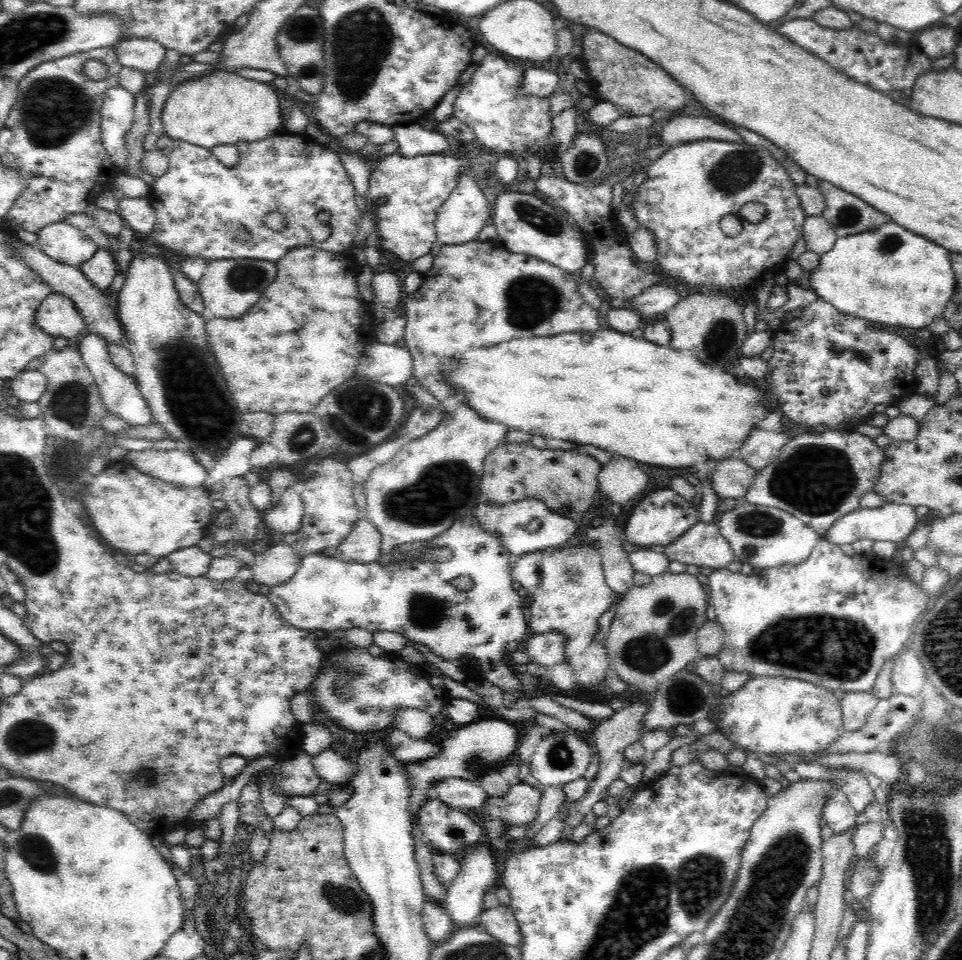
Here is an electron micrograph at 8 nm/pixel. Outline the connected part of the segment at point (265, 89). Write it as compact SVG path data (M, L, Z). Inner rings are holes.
M218 70L172 89L162 108L162 125L170 138L205 149L242 140L256 142L286 131L281 96L273 84L246 79L234 71Z

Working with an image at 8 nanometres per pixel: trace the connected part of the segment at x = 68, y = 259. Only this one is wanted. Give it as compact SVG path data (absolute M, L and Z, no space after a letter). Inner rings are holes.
M65 221L44 225L37 241L44 254L56 262L77 267L99 249L90 235Z

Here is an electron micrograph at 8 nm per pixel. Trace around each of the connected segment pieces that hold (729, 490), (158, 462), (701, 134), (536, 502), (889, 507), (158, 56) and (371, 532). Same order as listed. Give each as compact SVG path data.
M740 456L718 461L711 477L711 486L719 499L744 501L748 487L753 484L756 469Z
M182 447L175 450L129 451L125 458L140 472L182 488L202 486L207 478L206 469Z
M675 114L672 116L672 120L664 122L661 136L669 148L702 138L742 143L742 138L732 128L728 128L726 124L718 124L704 116L683 117L680 114Z
M528 498L514 503L495 505L482 499L472 516L480 521L480 525L486 531L498 536L500 543L506 546L515 557L561 546L577 530L575 520L567 515L551 512L540 498Z
M884 504L880 508L861 508L846 514L840 518L826 530L826 534L822 539L832 542L840 546L841 544L852 544L856 540L870 539L870 540L890 540L890 542L902 542L907 536L910 536L916 526L918 526L918 519L916 517L915 508L906 504Z
M150 38L120 40L113 48L122 66L139 71L158 71L167 62L166 47Z
M361 517L336 548L334 557L362 564L373 563L382 555L382 535L376 526Z

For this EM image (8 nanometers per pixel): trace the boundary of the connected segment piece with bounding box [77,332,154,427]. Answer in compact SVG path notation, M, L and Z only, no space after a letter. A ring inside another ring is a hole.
M85 332L84 338L80 340L77 345L78 349L80 349L80 353L82 353L82 359L84 359L85 365L88 370L90 370L90 373L93 375L99 387L99 392L106 409L113 415L119 416L122 420L125 420L128 425L132 425L132 427L154 424L150 422L153 415L140 393L136 379L134 376L131 377L123 371L120 371L110 361L108 345L105 338L93 332Z

